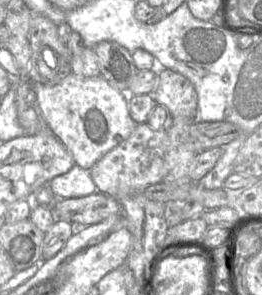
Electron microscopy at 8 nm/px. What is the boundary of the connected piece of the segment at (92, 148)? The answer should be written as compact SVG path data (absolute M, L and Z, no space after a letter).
M70 73L54 84L32 83L38 105L53 134L70 151L75 164L89 170L103 155L126 140L133 132L136 122L128 110L128 93L111 86L103 77L81 77Z

